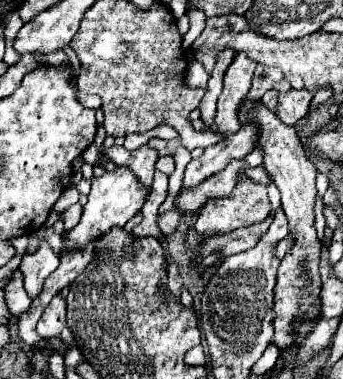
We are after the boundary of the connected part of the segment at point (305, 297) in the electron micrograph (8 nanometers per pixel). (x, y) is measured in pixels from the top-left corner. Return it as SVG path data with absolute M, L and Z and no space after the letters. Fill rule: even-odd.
M247 101L241 103L239 107L239 121L253 123L261 131L261 139L257 139L257 149L263 151L263 167L273 175L275 185L281 191L281 207L289 219L289 229L295 233L295 247L287 251L279 265L277 273L277 285L275 285L275 335L273 341L279 345L279 349L287 347L293 337L293 327L291 323L297 317L313 319L317 315L317 305L319 305L319 289L321 289L321 279L319 279L319 253L321 253L321 241L317 239L315 233L315 175L317 167L315 163L303 153L301 139L297 137L295 127L283 125L273 111L269 111L261 101L251 103L247 109ZM303 269L307 269L307 275L303 277Z

